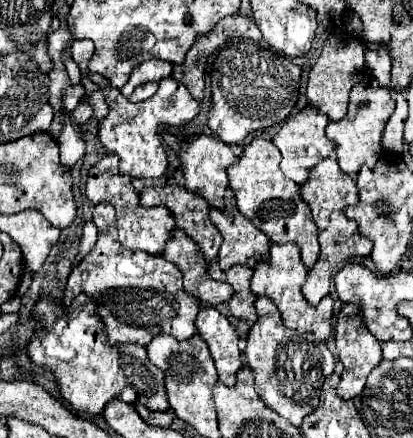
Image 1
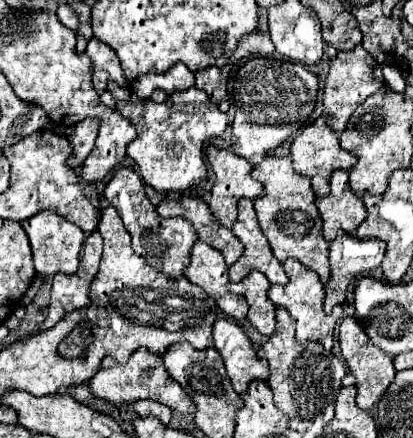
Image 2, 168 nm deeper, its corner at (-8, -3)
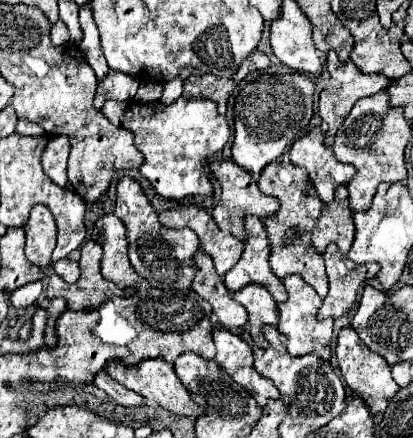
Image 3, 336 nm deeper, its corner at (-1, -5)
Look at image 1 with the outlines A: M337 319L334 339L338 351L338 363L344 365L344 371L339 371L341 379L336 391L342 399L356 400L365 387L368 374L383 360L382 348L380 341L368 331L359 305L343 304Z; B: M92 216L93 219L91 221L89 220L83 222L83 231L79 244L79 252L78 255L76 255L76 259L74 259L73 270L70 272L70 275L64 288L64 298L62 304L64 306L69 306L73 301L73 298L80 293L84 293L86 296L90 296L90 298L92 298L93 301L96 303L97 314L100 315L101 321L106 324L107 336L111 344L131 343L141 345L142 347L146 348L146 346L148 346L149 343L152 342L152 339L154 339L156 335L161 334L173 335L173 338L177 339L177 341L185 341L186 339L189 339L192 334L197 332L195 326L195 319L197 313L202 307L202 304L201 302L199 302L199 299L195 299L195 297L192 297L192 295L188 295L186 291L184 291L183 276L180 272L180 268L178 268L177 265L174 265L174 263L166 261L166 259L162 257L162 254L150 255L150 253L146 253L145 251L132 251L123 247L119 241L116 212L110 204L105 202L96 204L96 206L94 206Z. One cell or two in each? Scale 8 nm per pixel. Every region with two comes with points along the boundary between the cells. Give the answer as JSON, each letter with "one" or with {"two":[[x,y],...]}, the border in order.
{"A":"one","B":{"two":[[92,219],[96,227],[95,242],[92,248],[73,266]]}}

